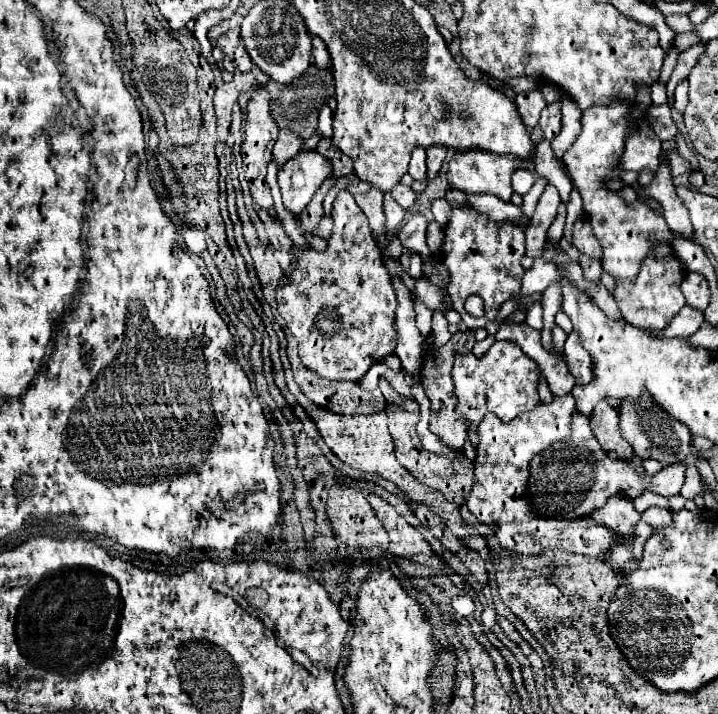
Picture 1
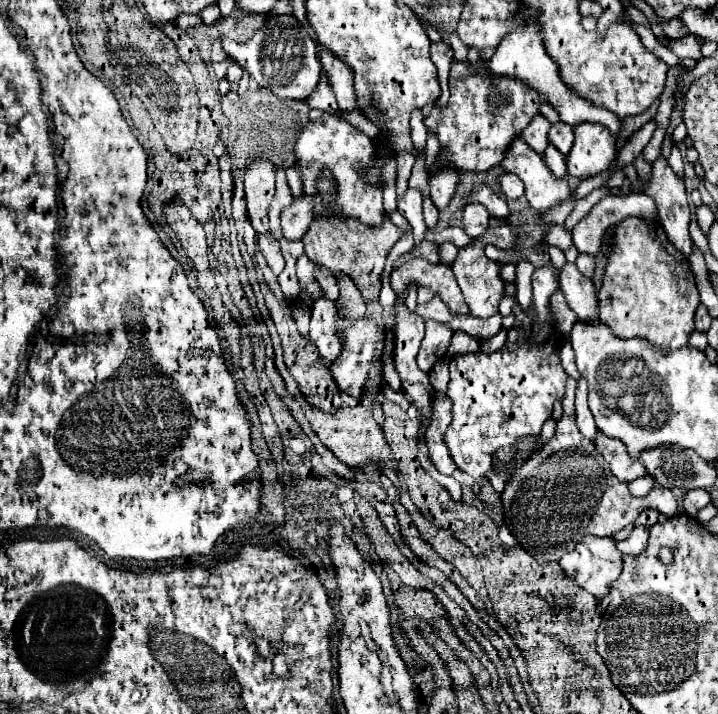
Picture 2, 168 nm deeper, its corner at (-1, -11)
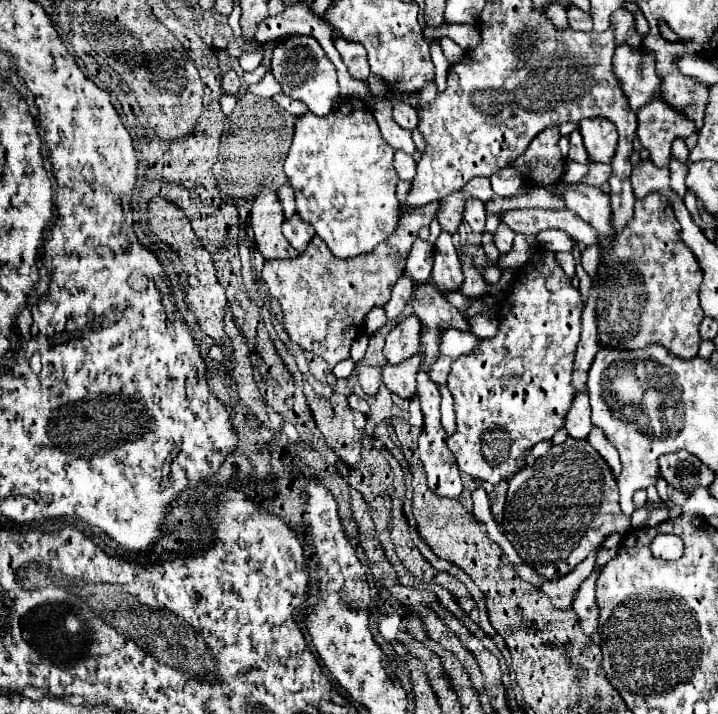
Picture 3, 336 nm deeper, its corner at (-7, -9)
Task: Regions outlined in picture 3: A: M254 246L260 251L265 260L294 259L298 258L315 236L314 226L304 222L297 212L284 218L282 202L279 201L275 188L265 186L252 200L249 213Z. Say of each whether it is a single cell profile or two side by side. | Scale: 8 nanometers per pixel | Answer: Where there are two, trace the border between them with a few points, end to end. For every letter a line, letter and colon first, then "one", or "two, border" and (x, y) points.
A: two, border (285, 218), (280, 225), (282, 235), (300, 254)

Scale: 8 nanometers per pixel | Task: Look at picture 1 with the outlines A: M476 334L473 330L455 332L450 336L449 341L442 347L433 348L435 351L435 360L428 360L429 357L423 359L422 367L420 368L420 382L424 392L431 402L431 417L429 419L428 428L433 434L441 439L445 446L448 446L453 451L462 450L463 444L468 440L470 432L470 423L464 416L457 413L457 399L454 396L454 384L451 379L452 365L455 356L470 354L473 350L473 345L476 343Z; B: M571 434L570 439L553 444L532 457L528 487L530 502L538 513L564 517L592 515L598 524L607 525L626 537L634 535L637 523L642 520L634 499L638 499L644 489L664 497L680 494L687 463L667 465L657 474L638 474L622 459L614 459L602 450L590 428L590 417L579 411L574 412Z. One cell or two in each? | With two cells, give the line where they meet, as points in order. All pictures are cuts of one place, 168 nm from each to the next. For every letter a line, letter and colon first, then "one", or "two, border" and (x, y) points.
A: one
B: two, border (633, 499), (622, 490), (617, 491), (595, 509), (592, 514)

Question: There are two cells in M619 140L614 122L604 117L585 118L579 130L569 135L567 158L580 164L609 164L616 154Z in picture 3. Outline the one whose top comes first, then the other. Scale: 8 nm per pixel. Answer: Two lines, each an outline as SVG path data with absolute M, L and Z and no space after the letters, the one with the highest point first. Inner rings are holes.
M604 117L585 118L579 122L579 130L589 162L611 163L619 140L614 122Z
M580 130L569 135L569 152L567 158L580 164L589 164L586 148Z

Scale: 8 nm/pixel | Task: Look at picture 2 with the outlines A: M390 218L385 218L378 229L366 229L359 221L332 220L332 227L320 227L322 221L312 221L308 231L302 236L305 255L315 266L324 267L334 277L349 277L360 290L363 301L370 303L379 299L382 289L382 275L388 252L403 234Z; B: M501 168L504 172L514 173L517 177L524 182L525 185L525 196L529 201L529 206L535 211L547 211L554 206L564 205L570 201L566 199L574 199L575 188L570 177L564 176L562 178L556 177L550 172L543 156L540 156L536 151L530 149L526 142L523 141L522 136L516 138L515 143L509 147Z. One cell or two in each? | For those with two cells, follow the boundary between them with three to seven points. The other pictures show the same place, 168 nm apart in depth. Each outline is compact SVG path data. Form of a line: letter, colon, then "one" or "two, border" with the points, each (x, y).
A: one
B: one

